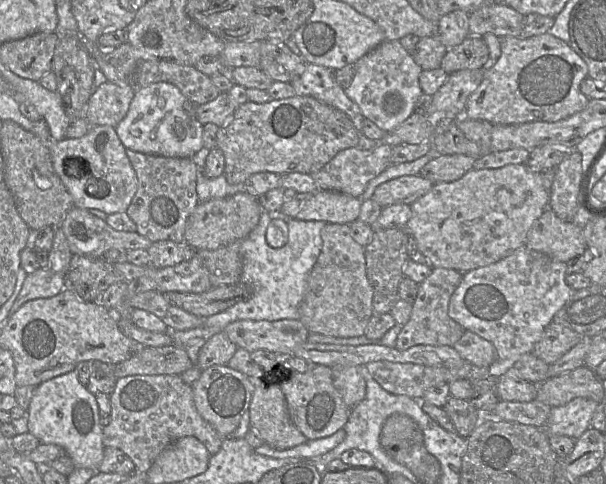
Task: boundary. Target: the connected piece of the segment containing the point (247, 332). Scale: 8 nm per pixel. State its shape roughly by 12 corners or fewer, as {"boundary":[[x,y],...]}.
{"boundary":[[296,319],[238,320],[223,332],[250,353],[292,356],[309,336]]}

